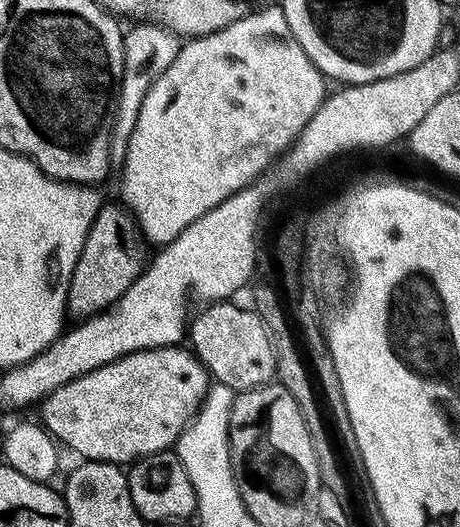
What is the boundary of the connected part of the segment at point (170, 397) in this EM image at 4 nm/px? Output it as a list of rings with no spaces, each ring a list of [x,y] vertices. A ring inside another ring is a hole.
[[[184,346],[147,348],[111,361],[51,392],[40,404],[40,422],[58,444],[70,447],[85,461],[129,465],[147,455],[168,451],[180,439],[206,402],[211,376],[192,350]]]

